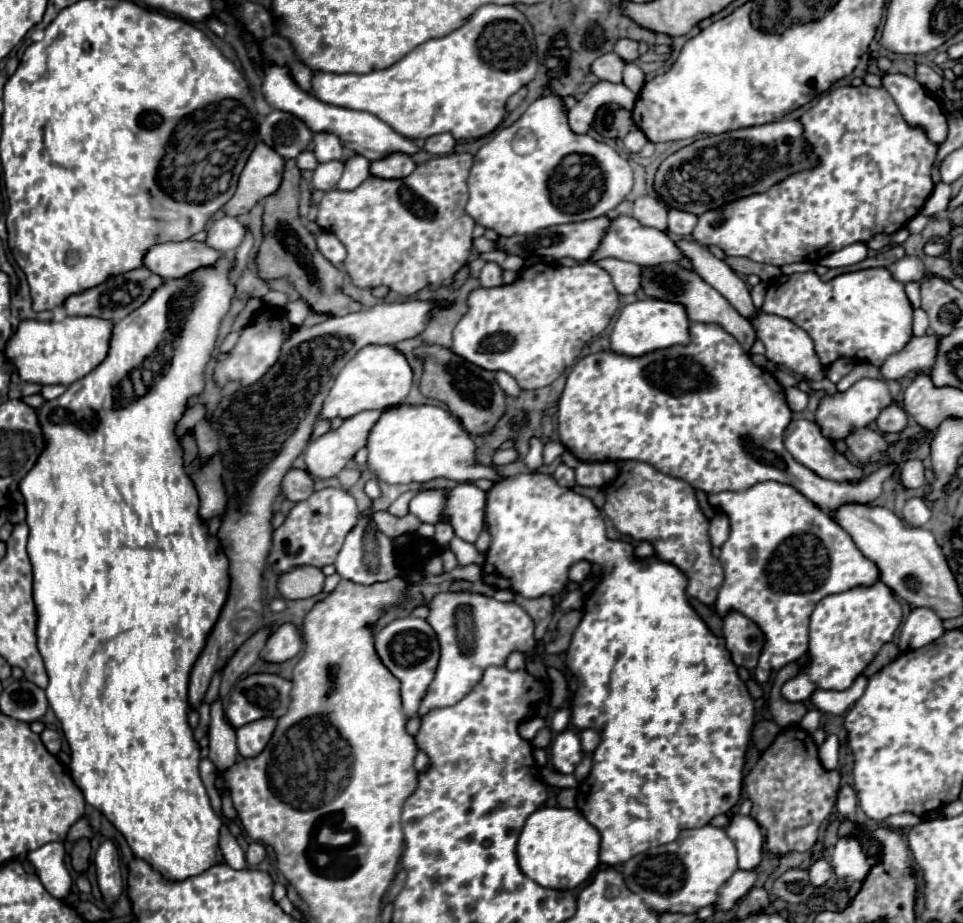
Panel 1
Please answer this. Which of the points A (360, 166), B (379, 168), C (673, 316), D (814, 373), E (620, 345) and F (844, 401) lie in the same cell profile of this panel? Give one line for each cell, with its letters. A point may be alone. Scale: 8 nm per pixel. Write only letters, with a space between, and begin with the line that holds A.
A
B
C E
D
F

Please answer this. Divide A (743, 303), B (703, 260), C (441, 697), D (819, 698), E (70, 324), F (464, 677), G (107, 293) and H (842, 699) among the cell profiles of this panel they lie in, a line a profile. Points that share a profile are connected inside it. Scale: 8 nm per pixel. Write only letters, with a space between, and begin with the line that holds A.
A B
C F
D H
E
G

